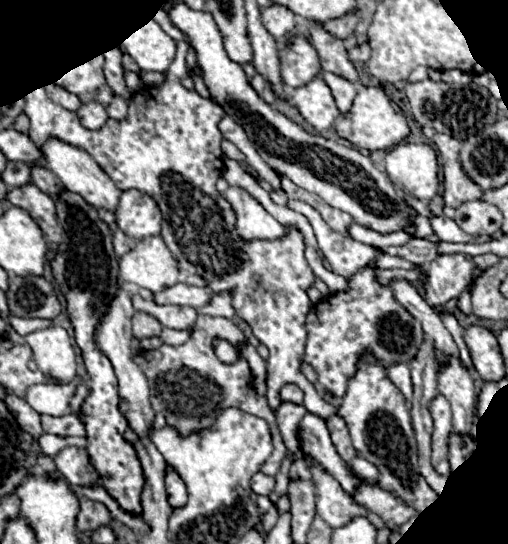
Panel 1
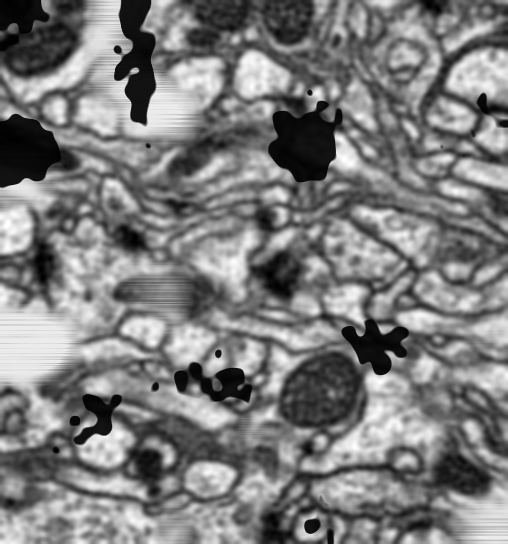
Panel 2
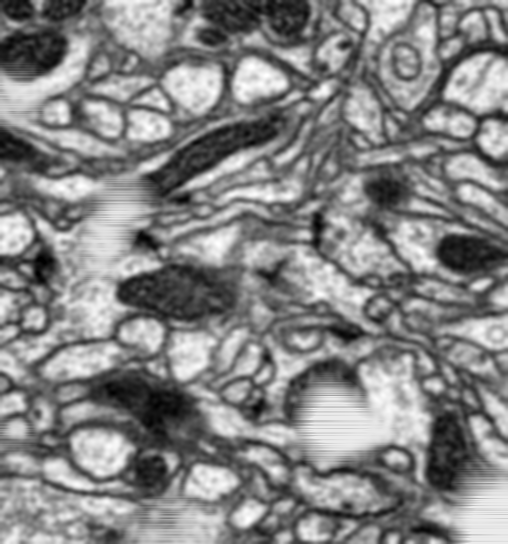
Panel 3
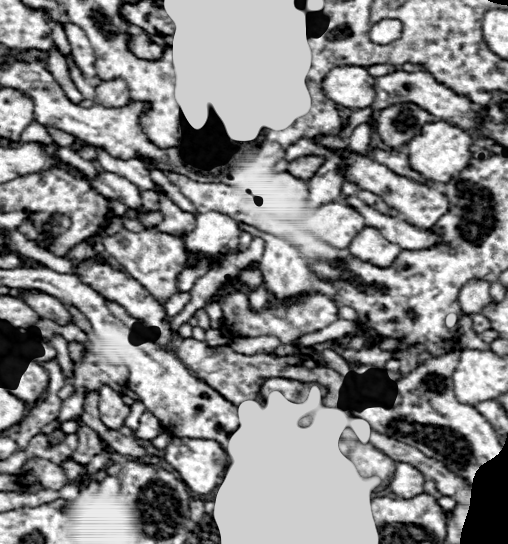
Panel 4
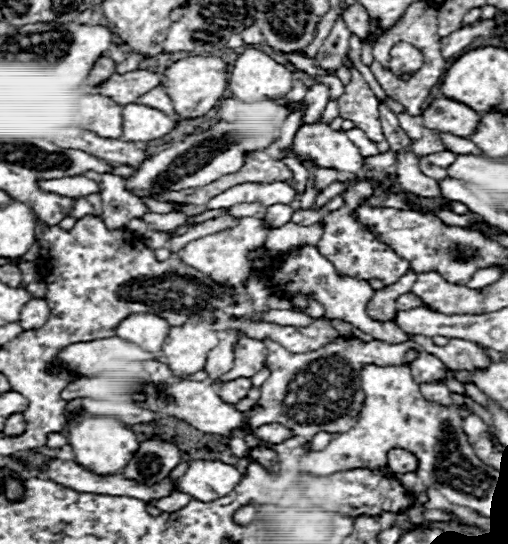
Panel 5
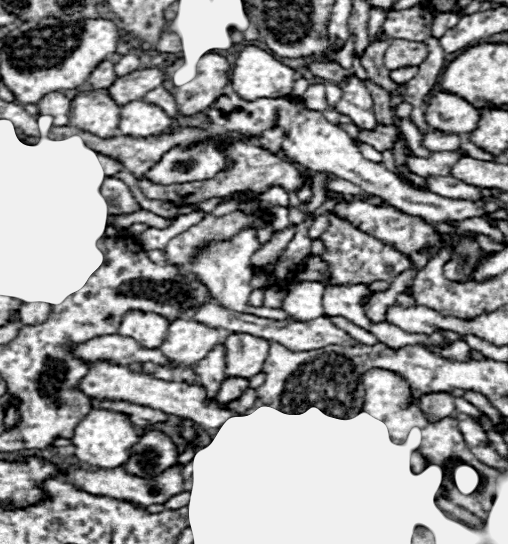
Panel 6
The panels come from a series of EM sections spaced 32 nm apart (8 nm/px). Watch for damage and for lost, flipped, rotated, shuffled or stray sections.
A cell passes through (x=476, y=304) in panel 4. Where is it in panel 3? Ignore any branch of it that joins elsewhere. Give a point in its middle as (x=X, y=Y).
(x=35, y=319)

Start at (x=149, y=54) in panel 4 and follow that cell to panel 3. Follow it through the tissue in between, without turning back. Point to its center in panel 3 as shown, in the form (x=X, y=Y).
(x=396, y=460)

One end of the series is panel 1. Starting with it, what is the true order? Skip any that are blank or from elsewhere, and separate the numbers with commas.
1, 3, 5, 2, 6, 4

